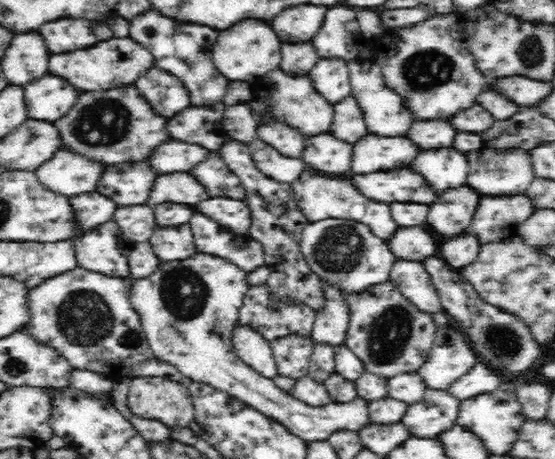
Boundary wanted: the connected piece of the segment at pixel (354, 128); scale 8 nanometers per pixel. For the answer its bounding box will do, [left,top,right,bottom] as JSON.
[329,94,368,143]

